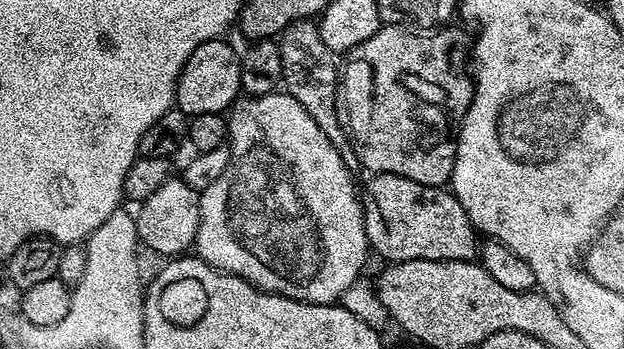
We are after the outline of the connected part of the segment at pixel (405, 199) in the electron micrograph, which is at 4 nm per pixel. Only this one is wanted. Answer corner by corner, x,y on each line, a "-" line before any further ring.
377,174
368,179
367,187
361,190
367,244
374,253
376,250
387,258
383,260
469,262
476,257
475,225
450,189
417,184
396,174

